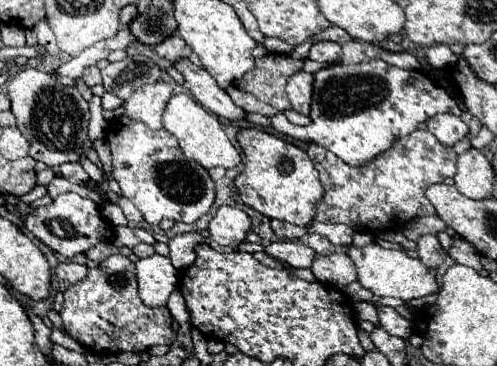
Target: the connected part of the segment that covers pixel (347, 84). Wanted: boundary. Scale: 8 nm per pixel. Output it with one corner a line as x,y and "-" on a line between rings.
373,59
373,61
357,63
357,65
333,65
333,67
327,67
327,69
321,69
315,73
311,125
307,125
307,127
293,125
287,121
287,117
283,113
275,113
273,117
269,117
269,121
271,121
271,127
283,135
289,135
289,137
301,139
301,141
319,143
349,165
365,165
379,153
387,151
395,139
409,135
411,131
417,129
419,123
427,121
429,117
433,117
437,113
461,115
462,110
455,103
455,99
447,95
445,89
435,87
423,73
405,71
405,69
393,67
385,61

